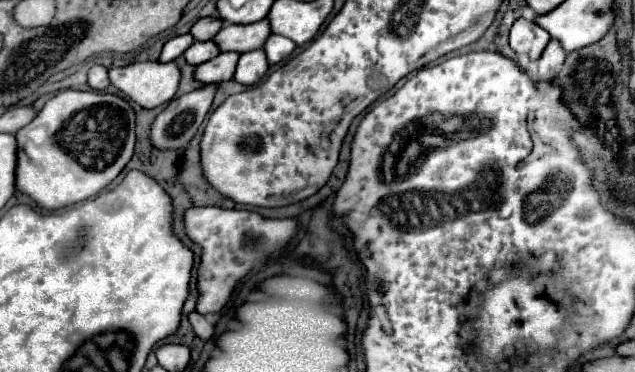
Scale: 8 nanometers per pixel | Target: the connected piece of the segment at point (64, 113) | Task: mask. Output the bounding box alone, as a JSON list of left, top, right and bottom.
[16,89,136,209]

